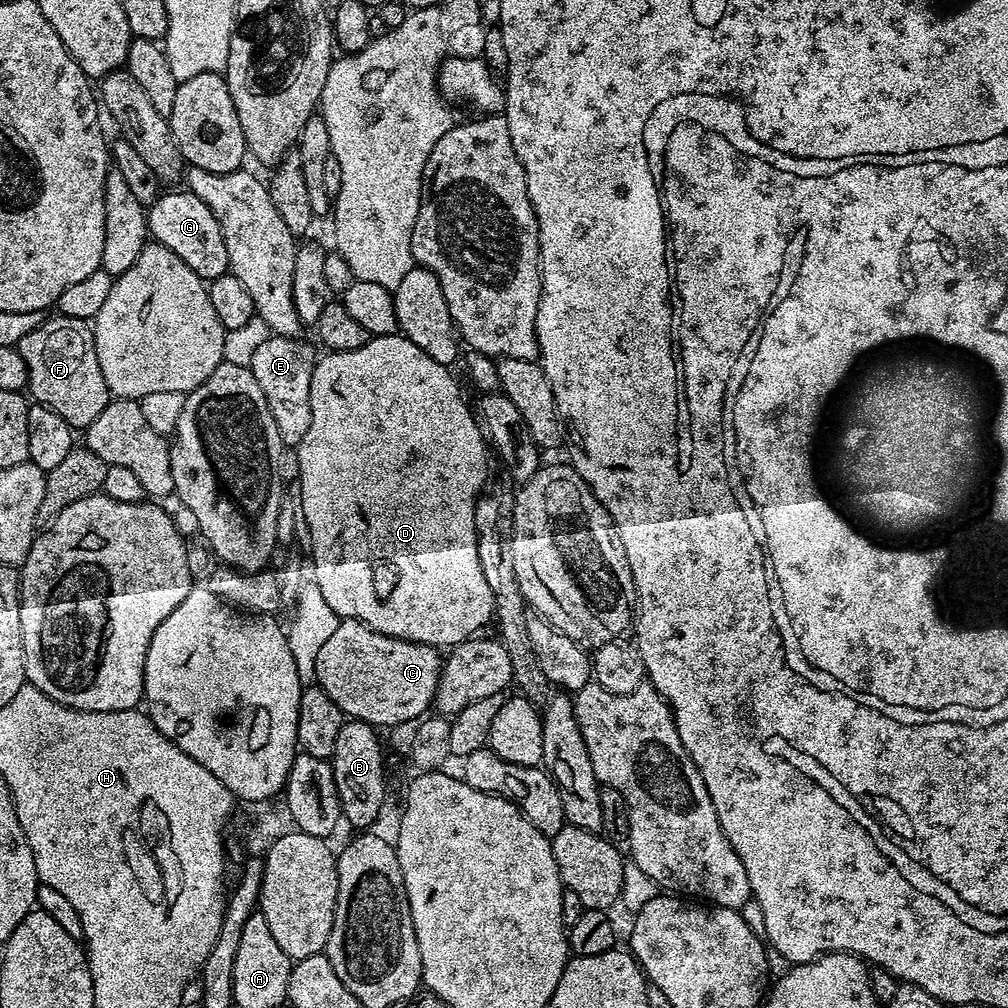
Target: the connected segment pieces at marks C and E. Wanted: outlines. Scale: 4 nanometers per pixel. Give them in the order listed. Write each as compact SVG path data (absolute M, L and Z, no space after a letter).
M341 619L338 630L334 630L333 636L322 645L318 653L316 684L326 690L330 698L334 698L334 706L343 708L345 717L373 726L393 726L421 718L433 707L441 667L442 656L435 648L425 644L411 644L408 640L396 640L393 636L375 632L361 620Z
M269 335L252 359L252 373L258 378L258 386L262 386L262 394L266 394L270 414L274 414L278 434L286 446L299 446L302 438L306 438L306 430L310 430L310 378L314 355L311 346L302 341Z

